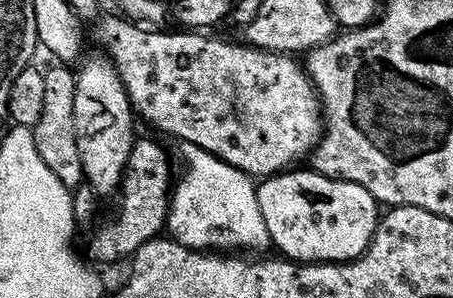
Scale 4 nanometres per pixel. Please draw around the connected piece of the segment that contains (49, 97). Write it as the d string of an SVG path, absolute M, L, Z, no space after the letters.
M53 64L44 70L44 108L40 111L40 120L32 128L36 152L40 152L40 160L52 168L56 180L68 188L83 185L80 152L76 148L76 120L72 120L72 100L76 80L75 71L66 64Z

